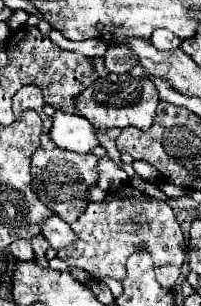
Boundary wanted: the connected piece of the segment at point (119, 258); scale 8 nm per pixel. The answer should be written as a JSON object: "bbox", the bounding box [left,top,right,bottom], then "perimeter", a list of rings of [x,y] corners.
{"bbox":[57,186,185,290],"perimeter":[[[125,186],[125,198],[109,196],[103,202],[89,204],[87,210],[81,214],[77,222],[71,224],[75,234],[79,236],[79,242],[71,248],[61,250],[57,256],[63,258],[67,264],[83,268],[91,272],[93,278],[115,278],[119,282],[125,280],[125,262],[133,254],[135,246],[147,244],[149,254],[155,260],[155,272],[157,280],[163,288],[173,290],[177,280],[181,278],[181,266],[185,262],[185,236],[181,232],[179,222],[175,220],[173,210],[167,202],[155,200],[151,196],[145,196],[143,192],[135,190],[133,186]]]}

